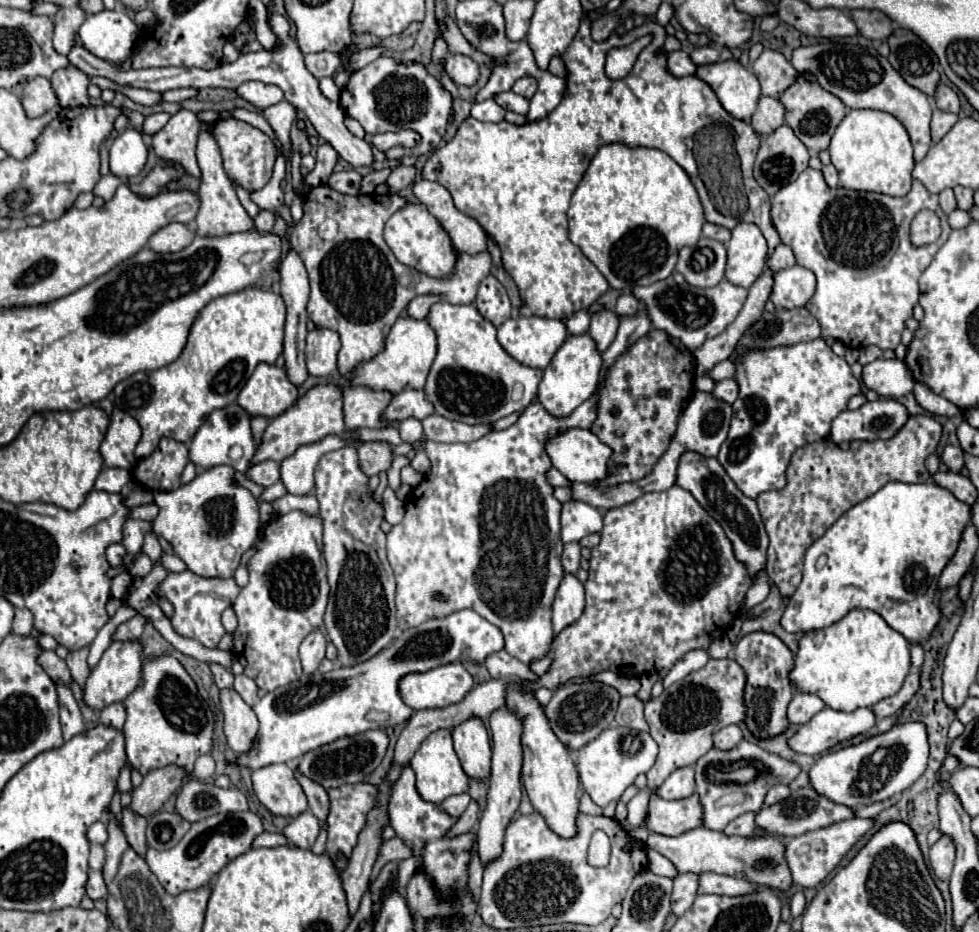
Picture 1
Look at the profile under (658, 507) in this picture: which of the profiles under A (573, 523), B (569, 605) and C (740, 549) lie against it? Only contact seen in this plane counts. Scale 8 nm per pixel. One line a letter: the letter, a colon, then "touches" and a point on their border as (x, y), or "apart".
A: touches (602, 522)
B: touches (580, 616)
C: touches (720, 527)

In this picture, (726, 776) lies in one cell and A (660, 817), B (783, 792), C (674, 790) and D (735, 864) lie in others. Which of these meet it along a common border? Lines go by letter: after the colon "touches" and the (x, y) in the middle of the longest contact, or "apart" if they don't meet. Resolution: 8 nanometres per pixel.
A: touches (702, 806)
B: touches (773, 787)
C: touches (694, 778)
D: touches (712, 829)

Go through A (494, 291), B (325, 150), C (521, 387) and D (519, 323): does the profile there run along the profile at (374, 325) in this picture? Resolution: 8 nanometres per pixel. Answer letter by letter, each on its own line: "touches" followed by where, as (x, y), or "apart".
A: touches (478, 288)
B: touches (318, 185)
C: touches (456, 304)
D: apart

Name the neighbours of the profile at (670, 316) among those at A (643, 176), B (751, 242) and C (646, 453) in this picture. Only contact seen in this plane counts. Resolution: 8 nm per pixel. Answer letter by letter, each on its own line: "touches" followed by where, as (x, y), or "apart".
A: touches (654, 282)
B: touches (734, 284)
C: touches (673, 336)

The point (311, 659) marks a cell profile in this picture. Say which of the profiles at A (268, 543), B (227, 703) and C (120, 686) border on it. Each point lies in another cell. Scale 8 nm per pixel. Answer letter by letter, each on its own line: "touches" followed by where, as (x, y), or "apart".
A: touches (299, 647)
B: apart
C: apart

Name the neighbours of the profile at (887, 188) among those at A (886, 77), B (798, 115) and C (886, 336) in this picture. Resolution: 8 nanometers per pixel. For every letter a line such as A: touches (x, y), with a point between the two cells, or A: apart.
A: touches (896, 119)
B: touches (836, 128)
C: touches (874, 191)

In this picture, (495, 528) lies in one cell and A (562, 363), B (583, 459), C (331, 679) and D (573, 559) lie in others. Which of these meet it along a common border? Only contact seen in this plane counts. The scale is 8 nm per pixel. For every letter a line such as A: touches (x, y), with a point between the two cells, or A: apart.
A: touches (563, 415)
B: touches (557, 432)
C: touches (459, 611)
D: touches (560, 559)

